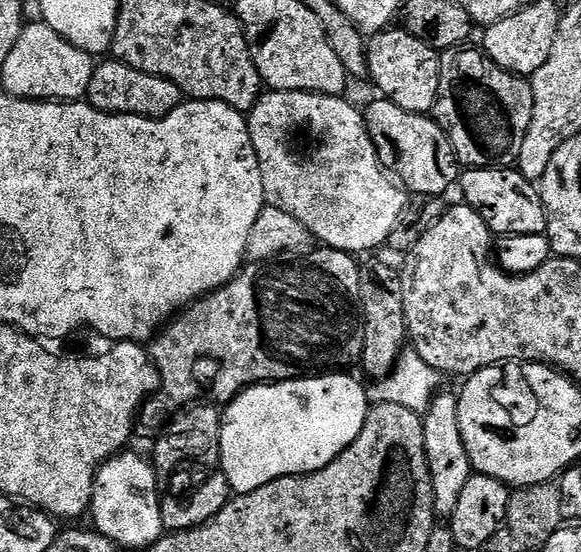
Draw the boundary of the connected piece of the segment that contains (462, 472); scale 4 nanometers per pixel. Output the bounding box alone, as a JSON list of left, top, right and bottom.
[422,391,472,518]

